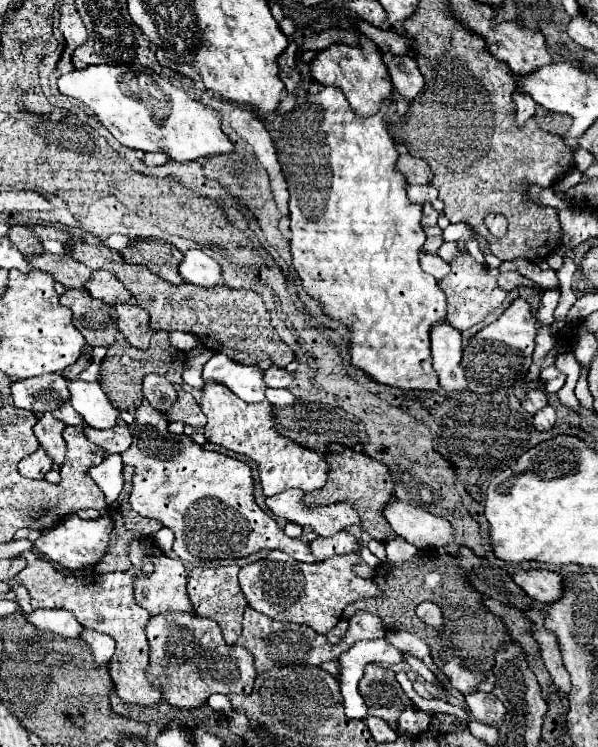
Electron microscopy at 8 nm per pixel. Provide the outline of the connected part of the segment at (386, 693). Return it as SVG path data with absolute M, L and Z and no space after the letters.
M366 664L358 690L370 710L370 716L382 718L394 730L396 730L398 716L412 706L410 698L396 682L394 672L378 664Z

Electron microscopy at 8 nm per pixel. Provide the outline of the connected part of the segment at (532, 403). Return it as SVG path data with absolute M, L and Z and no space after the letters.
M540 388L528 390L528 392L526 392L526 398L522 400L522 408L526 408L526 412L530 412L530 414L536 414L536 412L542 410L546 404L548 404L546 394L544 394L544 390L540 390Z

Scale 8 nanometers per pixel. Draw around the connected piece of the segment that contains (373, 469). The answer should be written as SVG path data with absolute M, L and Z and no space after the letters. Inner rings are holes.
M342 444L330 446L330 450L324 458L326 458L326 464L330 464L330 478L326 480L326 486L322 486L320 490L306 492L302 496L302 502L306 502L306 506L318 506L318 504L330 506L336 502L348 502L358 512L364 532L368 532L374 540L386 542L386 540L396 538L394 532L390 530L390 526L382 518L382 508L390 502L390 498L394 494L392 492L394 482L390 478L388 468L382 462L378 462L362 452L354 452L352 448L342 446Z

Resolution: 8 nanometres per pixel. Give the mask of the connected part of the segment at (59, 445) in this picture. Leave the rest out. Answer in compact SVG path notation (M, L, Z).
M44 412L42 418L34 426L34 434L36 434L40 446L58 466L64 464L64 454L66 454L66 442L62 438L62 430L64 430L64 424L60 420L56 420L50 412Z

